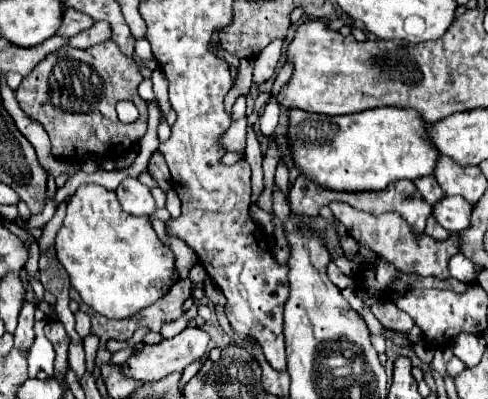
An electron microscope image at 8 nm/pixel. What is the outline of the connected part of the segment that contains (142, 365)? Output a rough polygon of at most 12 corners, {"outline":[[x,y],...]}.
{"outline":[[187,326],[145,346],[123,372],[155,382],[183,372],[207,352],[209,334]]}

